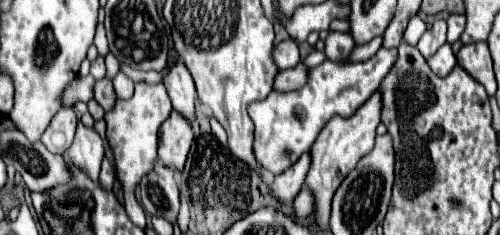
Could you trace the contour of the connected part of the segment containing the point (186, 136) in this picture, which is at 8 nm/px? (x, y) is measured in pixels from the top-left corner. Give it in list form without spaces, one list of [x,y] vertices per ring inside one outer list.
[[[173,110],[159,130],[159,160],[165,166],[183,170],[191,142],[193,142],[191,124],[179,112]]]

